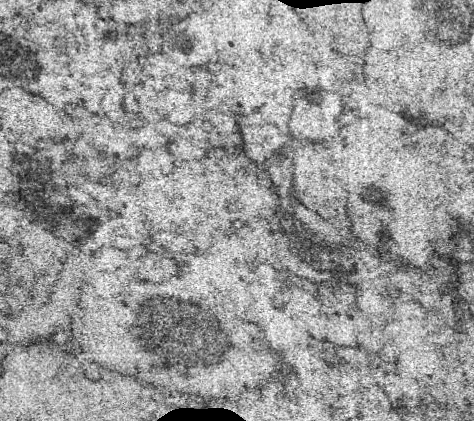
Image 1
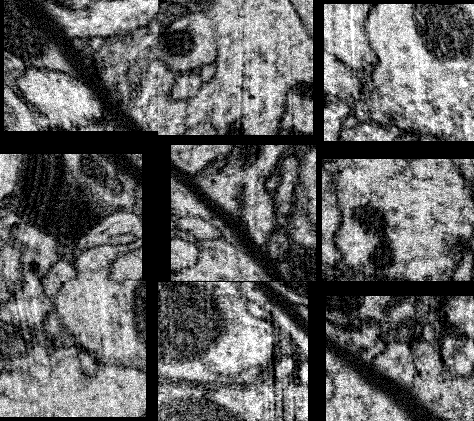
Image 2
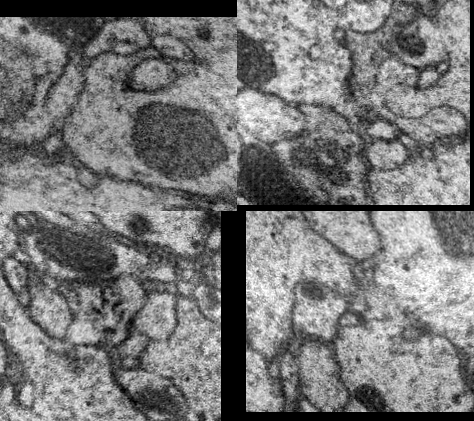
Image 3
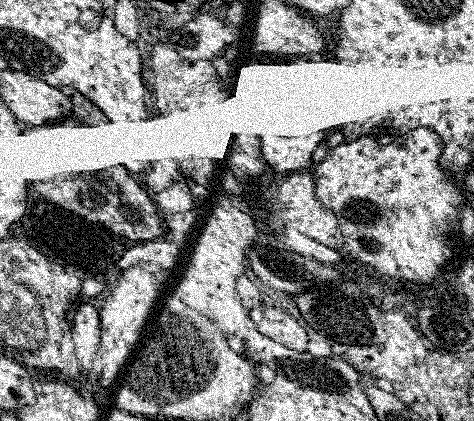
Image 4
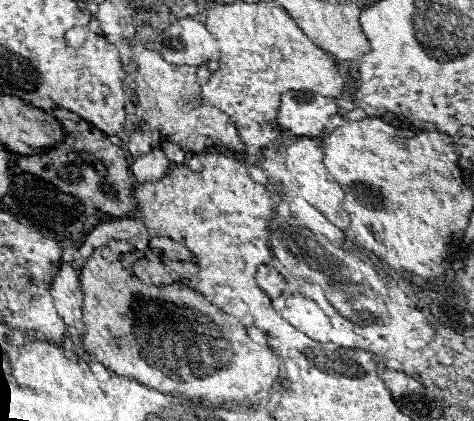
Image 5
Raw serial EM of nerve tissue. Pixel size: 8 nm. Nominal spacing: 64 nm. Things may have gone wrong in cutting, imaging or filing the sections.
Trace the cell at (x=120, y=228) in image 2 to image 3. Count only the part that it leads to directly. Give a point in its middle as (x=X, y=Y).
(x=120, y=36)

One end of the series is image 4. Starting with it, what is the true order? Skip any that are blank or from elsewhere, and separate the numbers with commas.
4, 5, 1, 3, 2

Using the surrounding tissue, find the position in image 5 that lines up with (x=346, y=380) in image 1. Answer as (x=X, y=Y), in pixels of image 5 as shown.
(x=350, y=379)

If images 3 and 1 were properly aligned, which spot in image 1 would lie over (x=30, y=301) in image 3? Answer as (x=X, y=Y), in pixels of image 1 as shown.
(x=287, y=303)

